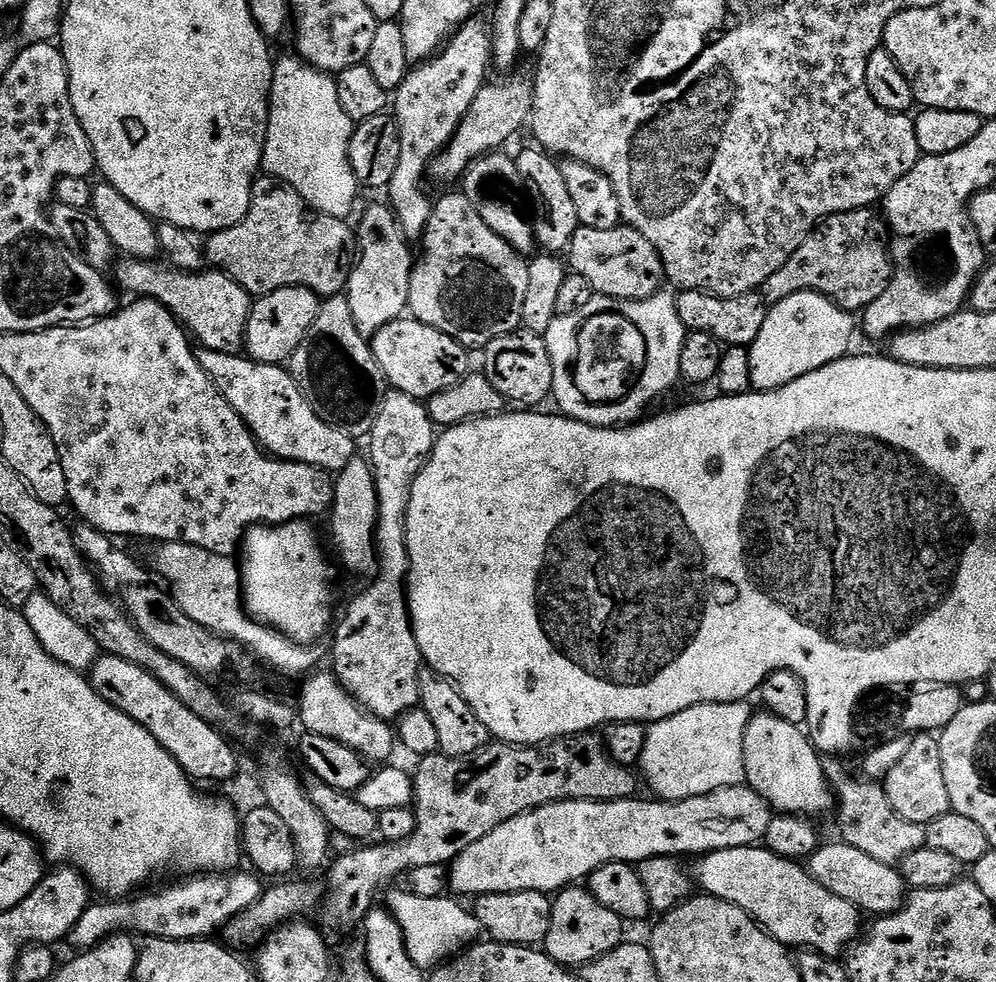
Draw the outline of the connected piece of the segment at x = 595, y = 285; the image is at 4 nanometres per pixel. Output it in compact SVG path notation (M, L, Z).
M582 226L572 236L566 252L572 255L571 271L586 278L593 293L615 300L645 300L661 291L666 280L658 250L646 242L637 228L621 226L610 230L594 230Z

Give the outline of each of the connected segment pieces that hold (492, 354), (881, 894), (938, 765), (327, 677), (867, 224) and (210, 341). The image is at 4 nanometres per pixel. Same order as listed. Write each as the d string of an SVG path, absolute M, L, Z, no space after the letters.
M527 330L508 332L505 336L494 338L483 348L484 365L482 371L486 378L490 378L490 386L498 390L505 401L532 410L552 395L554 382L554 366L550 366L550 354L544 345L543 335Z
M843 842L821 843L816 853L808 857L806 867L808 873L819 884L826 886L826 890L830 890L830 894L838 894L838 898L846 898L846 902L859 908L861 913L868 915L869 912L869 917L872 918L889 916L890 913L898 911L910 892L899 867L878 862L869 854L864 854L862 850Z
M916 734L908 740L908 749L890 770L882 777L885 798L894 808L894 814L900 815L906 822L926 826L934 818L952 811L950 794L946 794L946 778L942 775L942 750L940 741L932 734Z
M317 671L303 681L300 688L300 704L298 703L298 720L304 732L322 734L322 738L334 738L334 742L342 742L350 746L359 756L369 762L384 760L392 751L397 751L398 740L394 728L387 720L371 716L360 707L348 691L341 686L331 671Z
M859 208L853 212L843 212L825 220L816 231L812 232L790 254L790 258L776 273L770 274L766 282L758 289L764 301L771 306L790 298L790 294L799 292L817 292L828 300L833 300L839 308L853 314L863 313L878 298L882 298L882 290L892 281L892 262L890 259L890 244L886 239L886 224L879 211L872 208Z
M135 258L121 259L115 265L115 272L121 293L129 292L132 298L157 300L191 333L200 348L233 354L244 348L245 328L254 300L245 288L238 286L238 282L231 280L224 272L181 272L160 262L145 262Z

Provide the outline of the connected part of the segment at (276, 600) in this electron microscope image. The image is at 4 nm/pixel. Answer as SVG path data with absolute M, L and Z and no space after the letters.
M292 520L288 524L261 524L253 526L244 534L242 541L242 556L244 552L244 561L239 561L238 567L240 570L240 583L242 585L242 599L244 607L248 609L248 615L253 620L257 620L259 624L265 624L268 628L274 628L281 632L286 638L290 638L295 644L314 644L323 641L329 635L330 629L334 624L334 616L332 620L332 572L328 569L328 560L324 557L324 548L320 545L320 540L316 537L316 532L311 528L311 523L308 520Z

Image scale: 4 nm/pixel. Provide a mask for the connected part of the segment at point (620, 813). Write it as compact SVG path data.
M744 784L686 800L640 799L563 800L535 808L526 814L518 814L518 818L510 818L510 822L502 822L502 826L490 830L490 834L474 842L474 846L466 846L466 850L462 850L462 854L458 854L458 858L452 861L447 873L447 883L451 891L454 890L452 892L460 898L522 890L555 894L562 888L587 881L594 870L607 864L635 866L655 856L699 858L718 850L759 845L766 834L766 826L770 826L774 815L768 803L754 789Z

